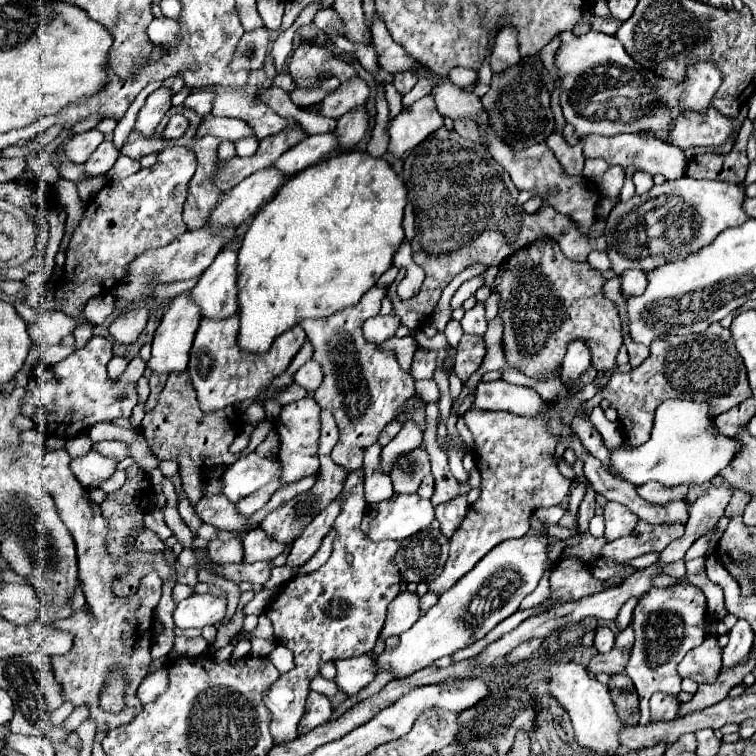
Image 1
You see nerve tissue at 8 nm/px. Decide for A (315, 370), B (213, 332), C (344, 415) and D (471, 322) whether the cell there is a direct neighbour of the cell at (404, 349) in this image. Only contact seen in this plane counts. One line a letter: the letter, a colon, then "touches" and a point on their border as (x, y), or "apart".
A: apart
B: apart
C: touches (395, 358)
D: apart

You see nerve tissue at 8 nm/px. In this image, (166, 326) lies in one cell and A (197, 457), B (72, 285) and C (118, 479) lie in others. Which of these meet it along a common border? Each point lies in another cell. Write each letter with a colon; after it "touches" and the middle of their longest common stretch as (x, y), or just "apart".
A: touches (177, 374)
B: apart
C: apart

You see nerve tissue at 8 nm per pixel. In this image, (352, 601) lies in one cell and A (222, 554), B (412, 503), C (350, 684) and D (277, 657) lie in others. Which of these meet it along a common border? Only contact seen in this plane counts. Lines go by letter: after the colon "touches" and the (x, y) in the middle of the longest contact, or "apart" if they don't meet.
A: apart
B: touches (371, 539)
C: touches (352, 656)
D: touches (293, 655)

